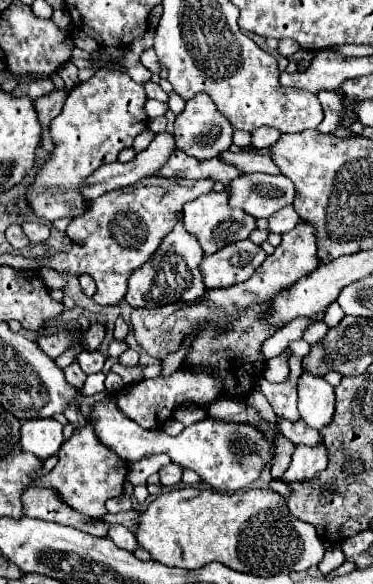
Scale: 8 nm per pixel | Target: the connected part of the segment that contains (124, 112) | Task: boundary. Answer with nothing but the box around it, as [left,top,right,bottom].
[27,69,149,221]

